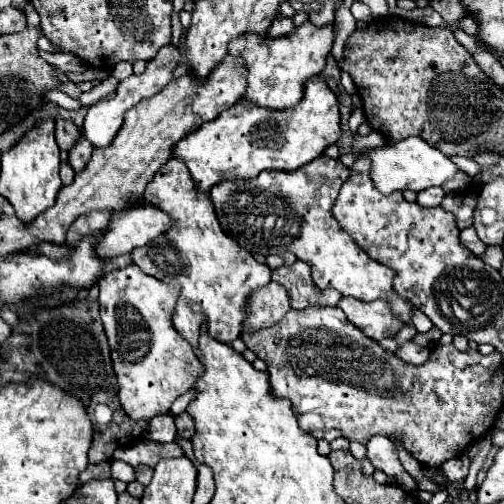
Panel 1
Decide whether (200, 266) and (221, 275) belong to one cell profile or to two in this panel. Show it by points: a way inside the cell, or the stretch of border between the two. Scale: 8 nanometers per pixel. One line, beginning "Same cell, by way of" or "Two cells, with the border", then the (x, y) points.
Same cell, by way of (212, 270)

